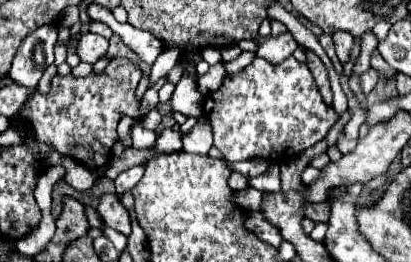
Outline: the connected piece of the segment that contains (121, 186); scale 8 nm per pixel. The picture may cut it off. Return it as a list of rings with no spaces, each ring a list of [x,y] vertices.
[[[136,165],[131,169],[122,172],[114,181],[116,193],[123,194],[128,190],[131,190],[143,176],[145,171],[144,165]]]

